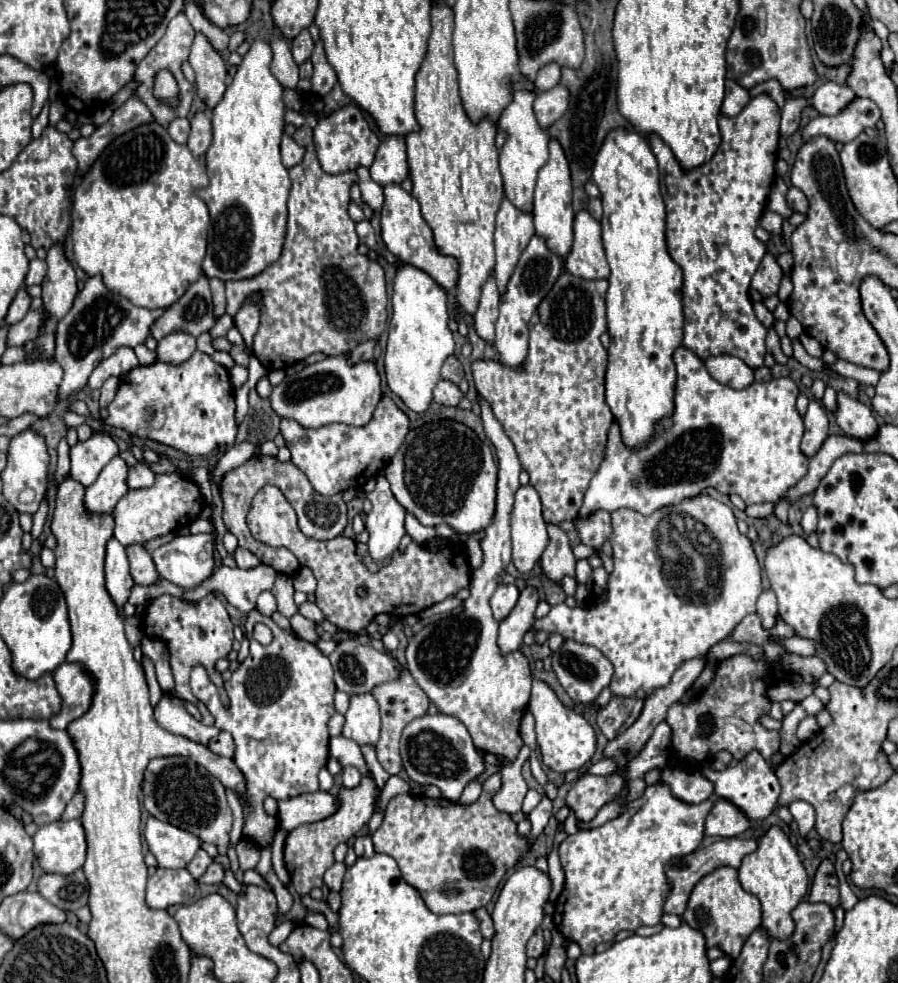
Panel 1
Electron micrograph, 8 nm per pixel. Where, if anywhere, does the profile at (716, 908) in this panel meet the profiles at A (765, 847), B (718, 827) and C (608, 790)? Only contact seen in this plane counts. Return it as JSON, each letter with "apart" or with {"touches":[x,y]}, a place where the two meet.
{"A":{"touches":[752,894]},"B":"apart","C":"apart"}

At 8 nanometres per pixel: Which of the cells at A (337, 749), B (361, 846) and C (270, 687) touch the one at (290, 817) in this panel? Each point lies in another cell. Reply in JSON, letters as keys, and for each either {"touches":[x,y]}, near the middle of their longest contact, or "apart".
{"A":"apart","B":"apart","C":{"touches":[298,794]}}

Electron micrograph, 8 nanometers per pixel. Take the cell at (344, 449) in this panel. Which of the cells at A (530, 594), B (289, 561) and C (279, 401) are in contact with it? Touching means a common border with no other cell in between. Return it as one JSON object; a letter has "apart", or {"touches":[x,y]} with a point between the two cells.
{"A":"apart","B":{"touches":[310,481]},"C":{"touches":[333,422]}}

